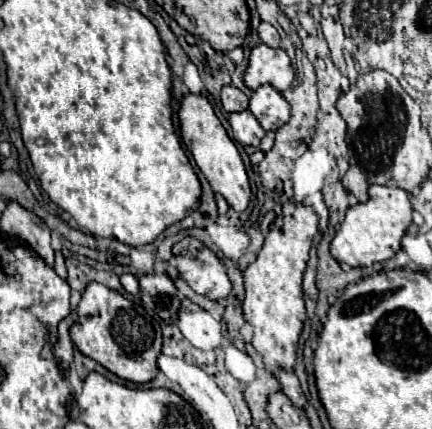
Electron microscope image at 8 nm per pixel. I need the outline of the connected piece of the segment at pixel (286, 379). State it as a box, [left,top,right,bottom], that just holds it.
[276,368,306,408]

